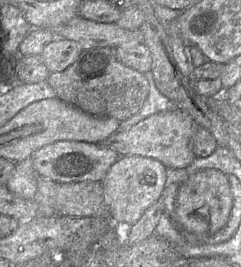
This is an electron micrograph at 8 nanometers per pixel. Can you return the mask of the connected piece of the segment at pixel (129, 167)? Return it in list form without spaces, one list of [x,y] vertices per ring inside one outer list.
[[[140,155],[119,156],[101,181],[111,220],[123,228],[135,224],[161,198],[166,184],[166,170],[164,164],[153,158]]]

